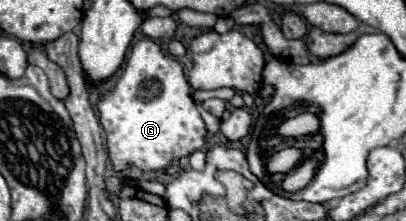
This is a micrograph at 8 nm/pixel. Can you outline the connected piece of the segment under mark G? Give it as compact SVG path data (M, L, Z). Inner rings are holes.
M142 38L132 46L130 58L126 60L118 82L98 98L98 116L106 132L108 156L114 172L122 172L130 166L140 170L162 170L172 162L206 146L208 132L192 100L192 88L184 76L182 66L150 38Z

